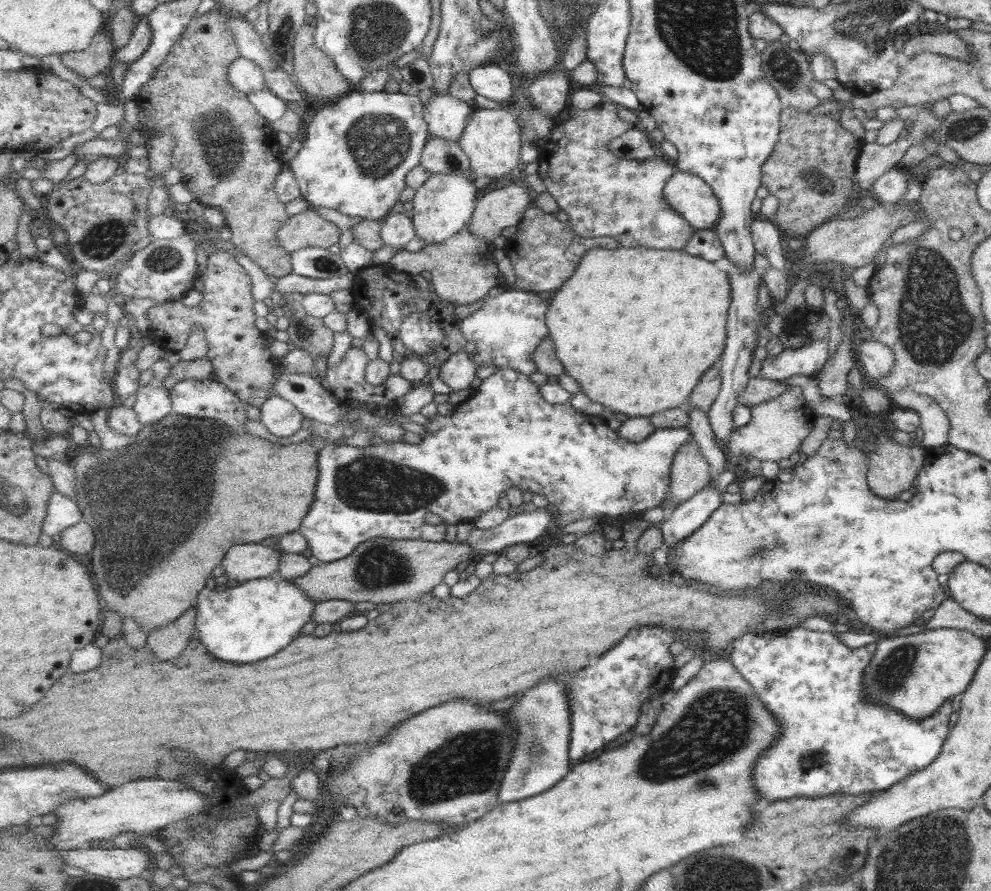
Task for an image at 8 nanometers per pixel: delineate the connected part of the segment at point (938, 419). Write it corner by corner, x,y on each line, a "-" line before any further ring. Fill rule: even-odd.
902,390
900,394
891,394
888,397
894,407
910,409
919,414
921,420
919,427
924,432
922,447
931,450
932,447
949,444
950,421
943,410
932,402
932,398
920,396
914,390

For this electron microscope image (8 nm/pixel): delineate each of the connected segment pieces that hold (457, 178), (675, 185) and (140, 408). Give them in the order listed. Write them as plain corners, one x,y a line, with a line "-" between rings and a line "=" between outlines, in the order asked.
432,173
430,180
420,188
414,198
415,225
417,236
424,239
426,244
444,244
468,229
473,222
478,203
476,184
472,174
436,174
=
680,169
668,181
666,197
696,229
714,228
722,216
722,207
712,186
697,174
=
151,379
141,386
136,399
134,408
145,426
156,424
175,412
172,390

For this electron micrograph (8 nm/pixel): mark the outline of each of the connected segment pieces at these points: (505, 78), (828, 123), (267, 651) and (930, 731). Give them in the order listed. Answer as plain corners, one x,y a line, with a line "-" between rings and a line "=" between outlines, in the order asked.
497,64
479,66
470,73
478,94
499,103
509,101
515,96
516,86
512,82
512,76
=
784,106
779,123
779,140
776,142
775,150
762,166
761,184
768,189
769,194
773,194
779,200
777,213
771,220
781,229
785,239
794,236
805,237
826,219
835,218
847,209
848,198
854,188
856,161
864,143
860,142
855,134
848,132
839,124
836,116
832,115
812,115
=
282,576
279,579
268,577
246,581
226,591
216,592
214,588
208,587
199,594
198,634
201,641
210,648
210,652
222,658
224,662
248,664
266,660
287,649
302,634
304,626
315,620
317,603
294,581
=
802,626
782,633
773,630
765,634
745,634
732,641
726,655
780,722
778,740
759,756
754,768
755,787
763,802
840,793
872,794
886,790
909,774
926,768
940,754
949,735
952,699
944,701
936,712
922,719
910,718
887,704
878,706
866,702
863,670
870,665
876,647
875,643
870,643
850,648
829,631
819,632

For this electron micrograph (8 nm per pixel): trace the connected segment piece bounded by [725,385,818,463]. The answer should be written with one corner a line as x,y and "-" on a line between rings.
790,385
788,394
753,405
750,409
750,422
734,428
725,448
728,455
737,456
739,460
740,454
750,454
760,462
777,463
784,458
790,458
794,452
800,452
802,441
810,434
818,417
812,407
806,404
802,388
793,385

